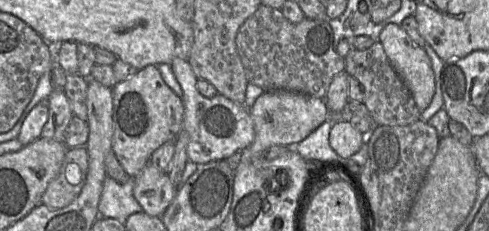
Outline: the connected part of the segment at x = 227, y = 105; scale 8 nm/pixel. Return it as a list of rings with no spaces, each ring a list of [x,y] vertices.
[[[174,58],[170,65],[183,91],[183,129],[189,135],[187,156],[190,161],[204,164],[216,160],[226,160],[253,142],[255,138],[253,121],[249,109],[245,105],[236,104],[219,93],[211,98],[203,96],[196,87],[198,78],[186,59]]]

